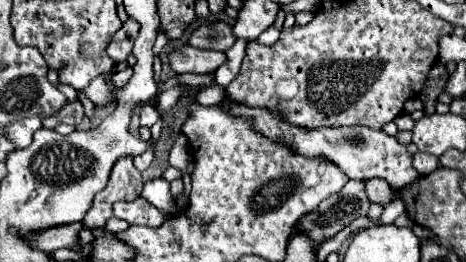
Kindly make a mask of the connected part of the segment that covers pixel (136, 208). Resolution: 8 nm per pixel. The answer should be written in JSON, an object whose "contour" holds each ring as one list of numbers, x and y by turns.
{"contour":[[138,196,132,202,116,202,114,216,126,220,128,224,142,224,142,226,152,226,152,228,160,226,166,220,166,214,158,212,158,208,154,208,142,196]]}

